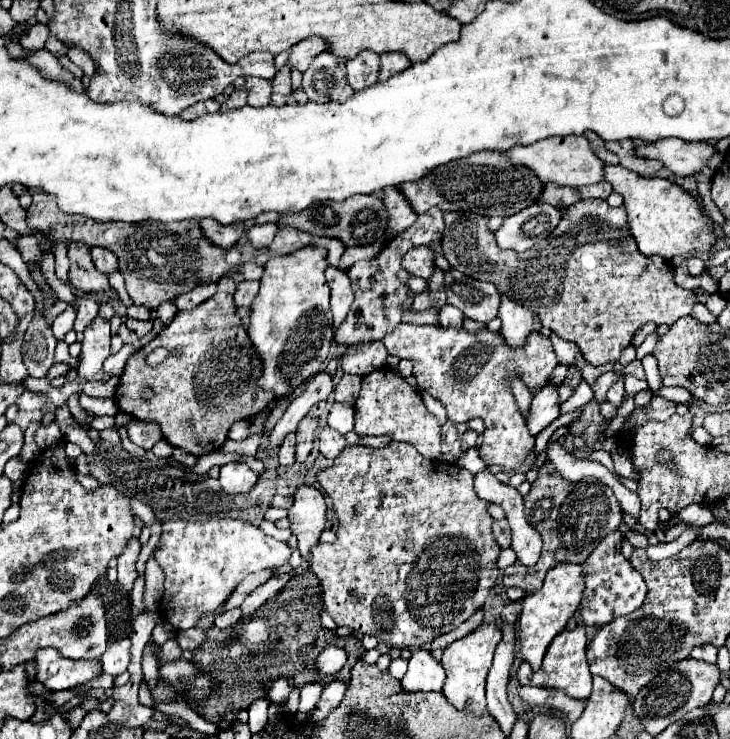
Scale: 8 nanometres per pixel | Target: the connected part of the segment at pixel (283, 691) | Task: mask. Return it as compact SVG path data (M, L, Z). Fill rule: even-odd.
M278 679L278 683L274 683L270 689L270 701L276 705L284 705L288 701L288 695L290 695L290 685L286 683L286 679Z

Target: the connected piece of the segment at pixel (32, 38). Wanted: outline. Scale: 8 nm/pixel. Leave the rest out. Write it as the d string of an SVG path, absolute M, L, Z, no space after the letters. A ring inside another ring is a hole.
M36 23L34 27L26 29L26 31L20 35L20 45L22 45L26 51L40 51L40 49L44 49L48 35L50 35L48 27L42 25L42 23Z

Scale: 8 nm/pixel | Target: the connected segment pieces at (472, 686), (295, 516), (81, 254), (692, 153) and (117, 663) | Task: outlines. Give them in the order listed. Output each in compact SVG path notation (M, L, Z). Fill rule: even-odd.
M482 623L478 625L472 633L468 633L466 637L450 643L444 649L442 655L442 665L446 669L446 683L442 693L446 695L446 699L460 711L470 711L470 713L484 713L486 709L486 697L484 697L484 683L486 683L486 675L492 667L492 655L496 645L502 639L502 631L500 627L496 627L494 623Z
M302 485L294 495L294 505L288 511L290 529L298 537L298 549L308 555L310 547L318 543L326 527L326 501L324 495L308 485Z
M72 243L68 247L68 259L70 259L70 271L68 279L76 291L82 293L96 293L96 291L110 291L108 277L96 271L92 259L90 259L90 249L82 243Z
M660 139L654 143L642 143L634 149L638 157L658 159L672 173L686 177L706 167L706 161L714 155L714 147L706 143L690 143L682 139Z
M122 639L122 641L108 645L108 649L100 657L100 661L102 661L104 673L108 673L112 677L124 673L130 663L130 639Z

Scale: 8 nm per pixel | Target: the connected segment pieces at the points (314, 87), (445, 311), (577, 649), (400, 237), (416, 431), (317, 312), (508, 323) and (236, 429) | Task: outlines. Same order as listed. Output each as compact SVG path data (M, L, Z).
M332 53L318 55L318 59L314 59L314 63L304 73L302 85L308 99L314 103L346 101L354 95L346 81L346 59Z
M446 305L438 313L438 325L440 327L462 327L462 311L454 305Z
M576 625L576 629L572 629L572 631L568 631L568 629L562 631L562 635L558 635L554 639L554 643L550 643L550 647L544 655L544 663L538 671L532 671L532 667L524 661L518 669L518 681L520 681L520 685L562 689L574 699L586 699L592 691L592 675L588 671L588 661L586 661L586 627Z
M430 207L426 213L418 215L414 225L398 233L388 241L388 245L382 249L382 253L370 261L358 261L350 271L348 277L352 277L352 291L354 291L354 303L348 311L342 325L336 329L336 343L346 345L346 353L350 353L356 345L382 341L388 333L396 329L396 325L402 321L402 309L410 307L414 301L414 293L408 289L406 281L410 273L402 265L402 257L420 245L430 245L442 239L444 231L444 217L438 207Z
M382 367L362 377L360 397L354 403L354 431L358 435L390 435L394 441L406 441L418 449L418 453L430 461L440 457L442 427L434 415L426 411L422 397L412 385L406 383L392 369Z
M304 247L294 251L292 255L278 255L268 259L264 265L262 285L260 291L252 303L252 315L248 325L248 335L262 355L264 363L264 375L260 379L262 387L276 393L276 397L282 397L290 387L302 385L308 377L314 377L324 361L328 359L330 343L334 337L332 331L332 315L330 315L330 287L324 279L324 271L330 267L326 261L328 251L324 247Z
M502 297L498 317L502 319L500 333L508 339L508 343L512 347L522 347L522 343L526 341L526 335L532 331L534 313L530 309L524 309L516 301L512 301L508 297Z
M248 419L234 423L234 427L230 429L230 435L228 437L234 439L234 441L244 441L248 437L248 427L250 427L250 421Z

